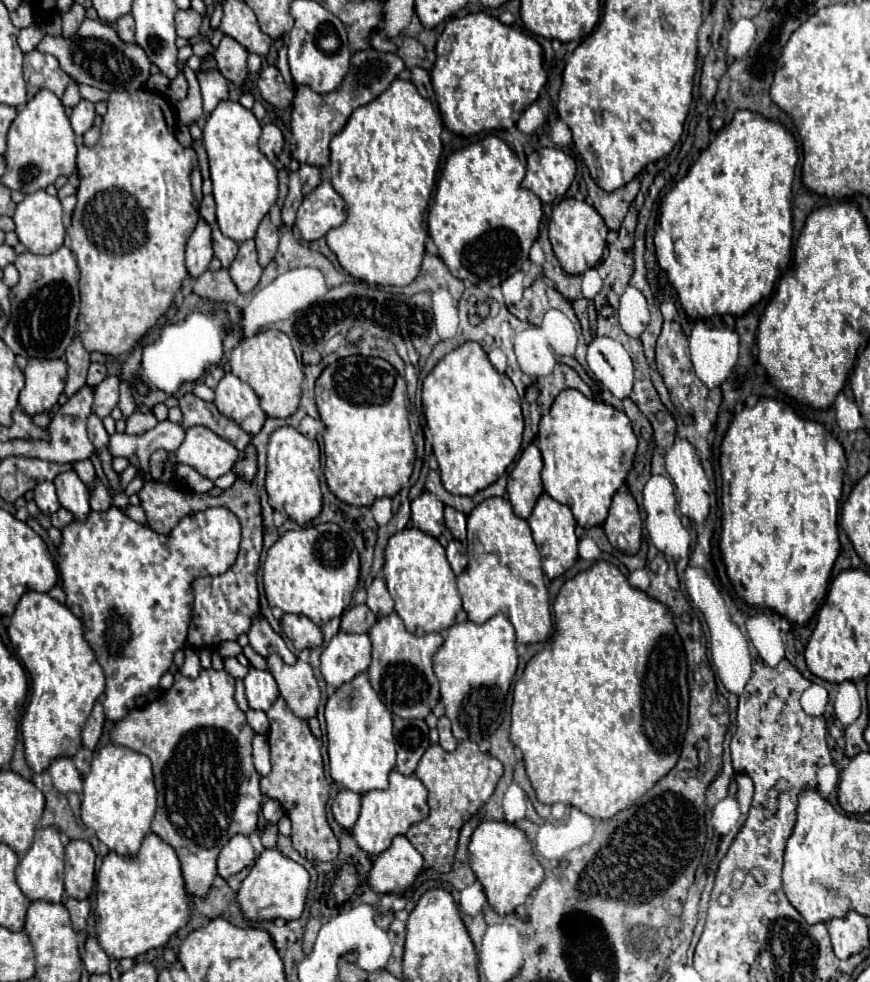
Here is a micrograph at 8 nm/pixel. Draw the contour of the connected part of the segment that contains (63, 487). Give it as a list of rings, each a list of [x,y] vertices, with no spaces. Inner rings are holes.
[[[67,470],[61,472],[55,480],[53,480],[55,488],[57,488],[57,496],[63,508],[67,508],[69,512],[73,512],[75,518],[83,520],[91,508],[89,508],[89,494],[85,484],[81,482],[81,478],[77,476],[75,470]]]

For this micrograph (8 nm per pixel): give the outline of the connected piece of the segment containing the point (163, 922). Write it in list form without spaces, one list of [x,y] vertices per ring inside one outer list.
[[[147,834],[141,850],[135,858],[123,858],[115,852],[109,852],[103,858],[101,870],[97,874],[97,940],[109,958],[137,958],[147,950],[163,946],[171,934],[183,928],[189,920],[189,896],[185,892],[181,866],[175,856],[175,850],[165,844],[159,836]]]

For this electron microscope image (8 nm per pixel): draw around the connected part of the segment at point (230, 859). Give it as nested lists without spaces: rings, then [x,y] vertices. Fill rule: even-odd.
[[[237,834],[221,850],[221,854],[217,858],[217,872],[221,878],[229,878],[229,876],[241,872],[253,860],[255,860],[255,852],[253,852],[249,838],[243,834]]]

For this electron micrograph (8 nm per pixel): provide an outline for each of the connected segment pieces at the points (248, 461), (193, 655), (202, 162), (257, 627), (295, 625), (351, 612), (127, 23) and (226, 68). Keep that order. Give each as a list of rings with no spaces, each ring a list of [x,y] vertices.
[[[247,446],[245,460],[241,460],[241,462],[235,466],[235,472],[237,472],[237,476],[241,476],[241,478],[245,478],[245,480],[253,480],[253,478],[255,478],[257,460],[255,460],[255,448],[253,448],[253,446]]]
[[[187,646],[187,648],[185,648],[185,664],[181,666],[181,672],[183,672],[185,676],[189,676],[189,678],[195,678],[195,676],[199,674],[199,670],[201,670],[199,654],[197,654],[195,648]]]
[[[199,138],[199,140],[193,140],[193,150],[197,152],[197,158],[199,158],[199,168],[201,168],[203,176],[209,176],[209,164],[207,164],[207,154],[205,154],[205,148],[203,148],[203,142],[201,142],[201,138]]]
[[[257,618],[251,626],[251,630],[247,632],[247,636],[249,636],[251,648],[257,654],[261,654],[263,658],[267,658],[271,654],[277,654],[277,656],[283,658],[285,664],[295,664],[297,662],[297,656],[289,650],[285,640],[277,632],[273,632],[273,628],[269,626],[267,620]]]
[[[285,614],[281,618],[281,628],[285,632],[285,636],[291,640],[291,644],[297,650],[303,648],[317,648],[323,642],[323,634],[321,630],[307,618],[307,616],[299,616],[299,614]]]
[[[359,604],[359,606],[349,608],[341,616],[341,630],[353,632],[353,634],[367,634],[375,622],[377,622],[375,614],[365,604]]]
[[[125,14],[123,18],[119,18],[117,24],[115,24],[115,28],[117,28],[119,38],[121,38],[125,44],[133,44],[133,42],[135,42],[135,38],[133,38],[133,34],[135,34],[135,24],[133,24],[133,16],[131,16],[131,14]]]
[[[223,36],[219,48],[215,50],[219,72],[235,86],[241,86],[247,78],[247,56],[249,52],[231,36]]]

